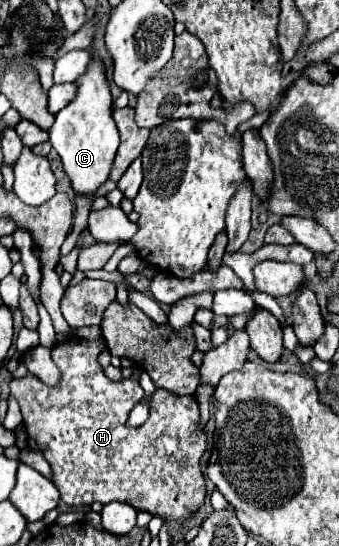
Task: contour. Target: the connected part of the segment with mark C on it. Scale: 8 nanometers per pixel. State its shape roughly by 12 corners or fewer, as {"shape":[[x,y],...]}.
{"shape":[[92,57],[48,133],[74,191],[108,179],[120,143]]}

